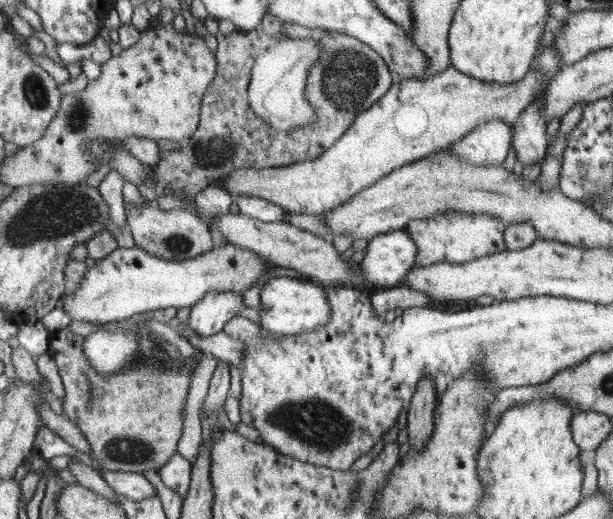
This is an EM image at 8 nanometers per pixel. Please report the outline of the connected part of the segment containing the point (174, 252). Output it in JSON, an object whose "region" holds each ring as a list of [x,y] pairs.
{"region":[[[123,201],[123,208],[126,216],[125,227],[130,228],[136,242],[135,247],[150,255],[168,261],[181,262],[199,257],[200,254],[214,249],[210,228],[200,216],[191,214],[187,210],[160,210],[155,203],[135,206],[135,204],[127,204],[126,201]]]}

